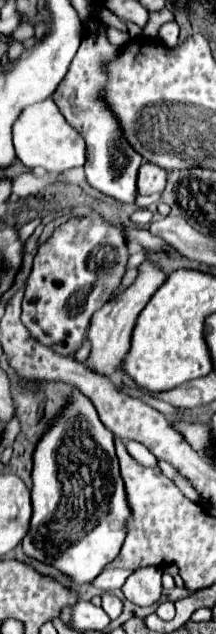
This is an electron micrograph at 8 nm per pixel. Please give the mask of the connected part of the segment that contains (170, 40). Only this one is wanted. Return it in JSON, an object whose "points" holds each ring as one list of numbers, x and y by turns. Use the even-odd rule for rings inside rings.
{"points":[[176,21,164,23,160,33,158,33,158,37,160,37,160,41,164,41,164,45,174,47,178,43,178,23]]}

